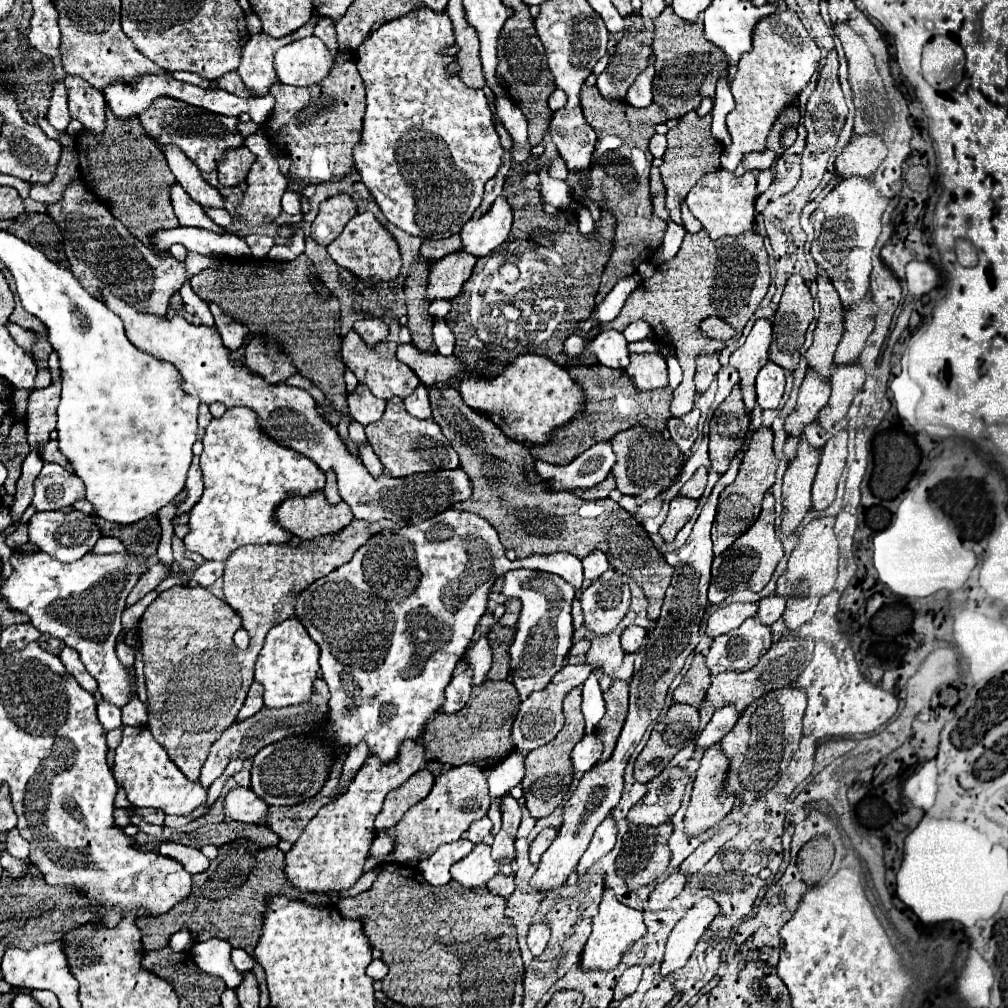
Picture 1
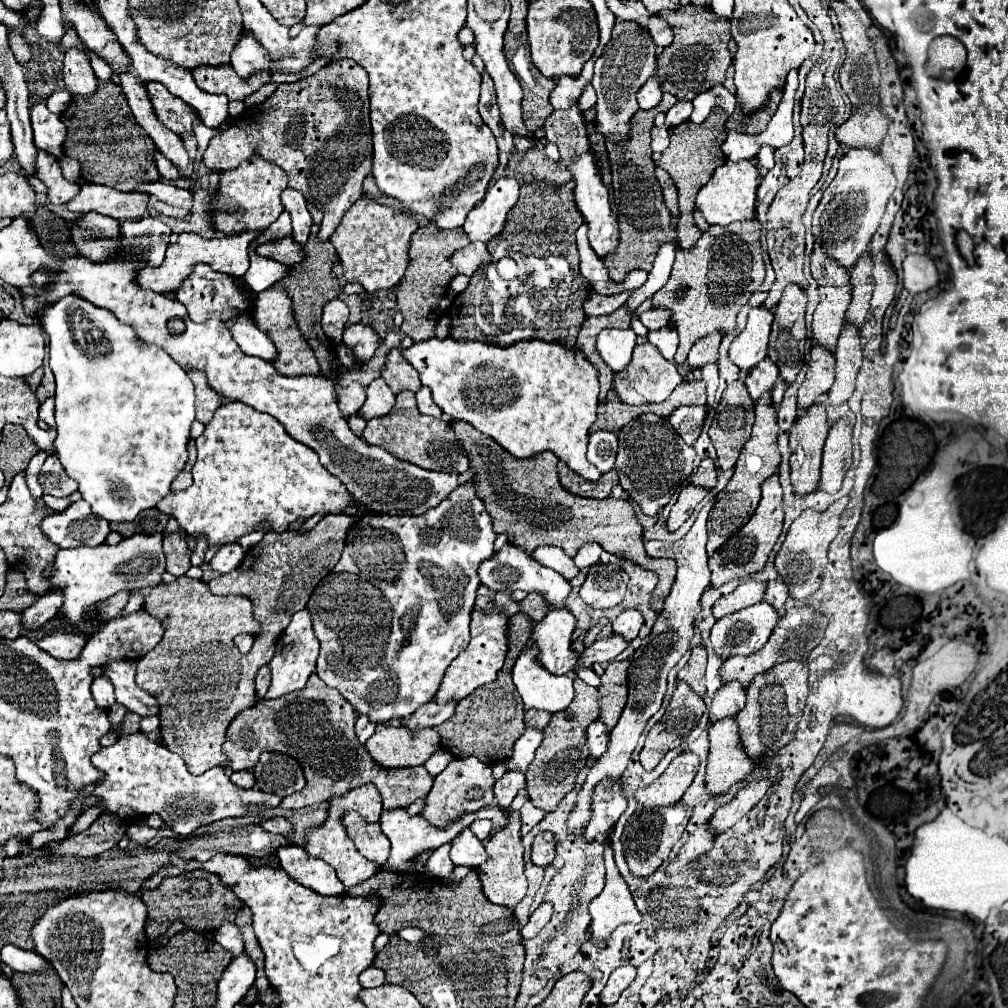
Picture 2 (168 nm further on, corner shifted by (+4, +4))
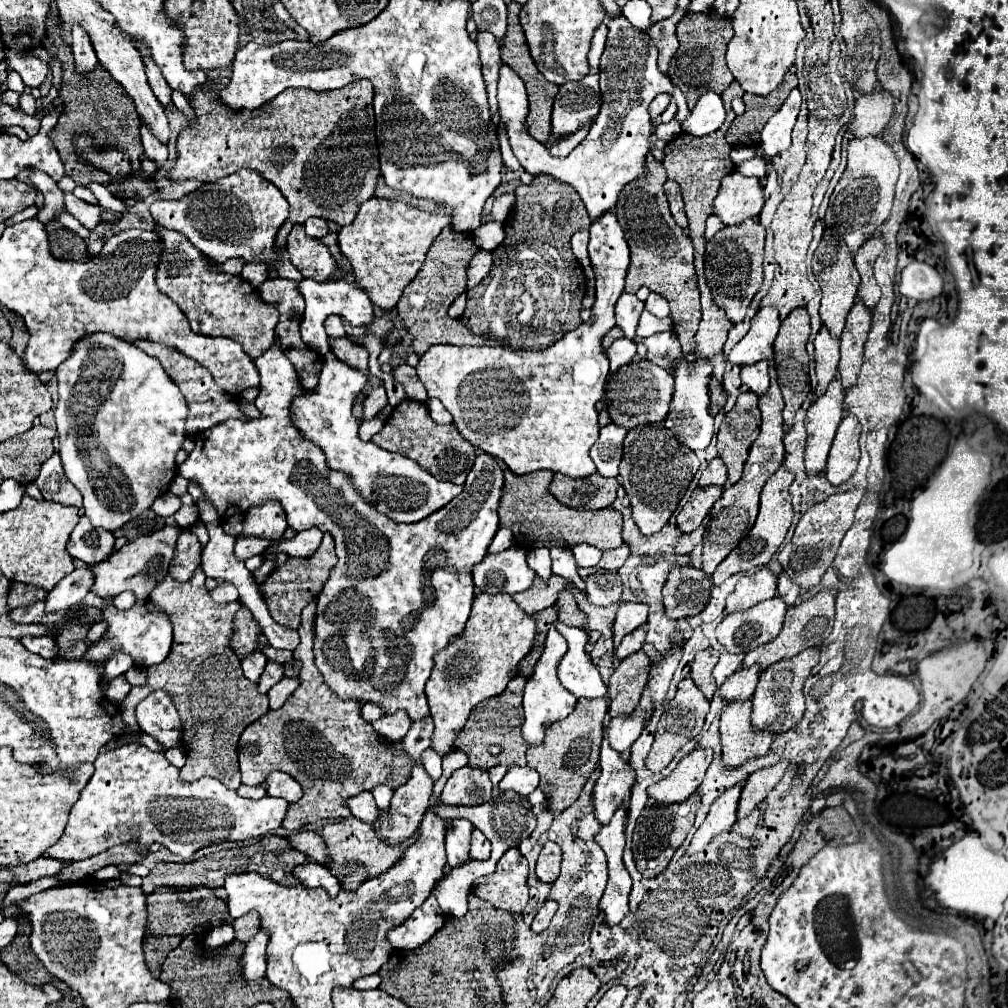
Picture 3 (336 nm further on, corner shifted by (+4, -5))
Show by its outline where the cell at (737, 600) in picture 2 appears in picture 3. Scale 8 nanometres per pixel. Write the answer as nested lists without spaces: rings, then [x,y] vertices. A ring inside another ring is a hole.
[[[762,567],[754,573],[746,573],[736,583],[736,589],[728,595],[726,611],[734,613],[734,611],[750,609],[756,603],[774,597],[776,585],[778,585],[778,577],[768,567]]]

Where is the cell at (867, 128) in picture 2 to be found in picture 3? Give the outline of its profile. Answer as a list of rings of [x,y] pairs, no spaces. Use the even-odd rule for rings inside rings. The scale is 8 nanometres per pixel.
[[[874,87],[872,93],[866,93],[856,99],[854,117],[848,125],[848,131],[854,137],[880,135],[890,121],[892,107],[894,107],[892,95],[886,93],[886,89]]]

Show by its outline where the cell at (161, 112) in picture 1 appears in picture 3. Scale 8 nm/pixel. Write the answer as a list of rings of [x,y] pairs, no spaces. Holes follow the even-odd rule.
[[[136,45],[136,47],[138,47],[138,51],[140,51],[140,55],[142,55],[142,61],[144,61],[144,67],[146,67],[146,75],[148,75],[148,83],[150,83],[154,95],[158,97],[158,101],[160,101],[162,105],[172,103],[172,99],[170,99],[172,89],[170,89],[170,85],[166,83],[166,79],[162,77],[160,69],[156,69],[156,63],[152,61],[152,55],[148,53],[148,49],[144,49],[144,45]]]

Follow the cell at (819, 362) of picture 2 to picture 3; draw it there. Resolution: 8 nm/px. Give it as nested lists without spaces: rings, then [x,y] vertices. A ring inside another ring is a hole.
[[[822,327],[814,341],[814,359],[816,359],[816,375],[818,375],[818,387],[816,395],[822,395],[828,387],[828,383],[836,377],[838,367],[838,345],[840,341],[828,333],[826,327]]]

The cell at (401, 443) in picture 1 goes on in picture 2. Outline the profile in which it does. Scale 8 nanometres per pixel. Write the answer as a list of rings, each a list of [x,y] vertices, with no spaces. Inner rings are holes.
[[[414,392],[396,394],[394,410],[382,418],[372,418],[366,422],[364,436],[368,444],[380,446],[386,452],[392,452],[398,460],[412,462],[426,470],[442,470],[442,472],[466,472],[470,468],[468,456],[464,454],[458,438],[454,436],[450,424],[446,420],[438,420],[432,416],[424,416],[416,408]]]

